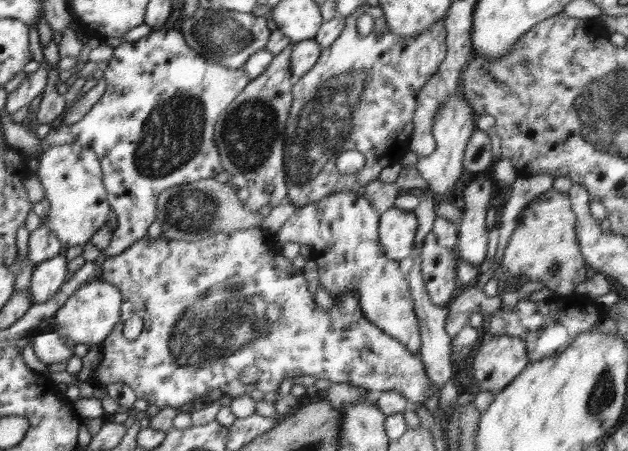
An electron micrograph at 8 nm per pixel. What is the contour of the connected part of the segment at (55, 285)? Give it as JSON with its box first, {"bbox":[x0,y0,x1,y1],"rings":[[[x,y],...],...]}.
{"bbox":[30,254,67,304],"rings":[[[61,254],[34,265],[30,279],[33,304],[50,301],[67,281],[67,258]]]}

